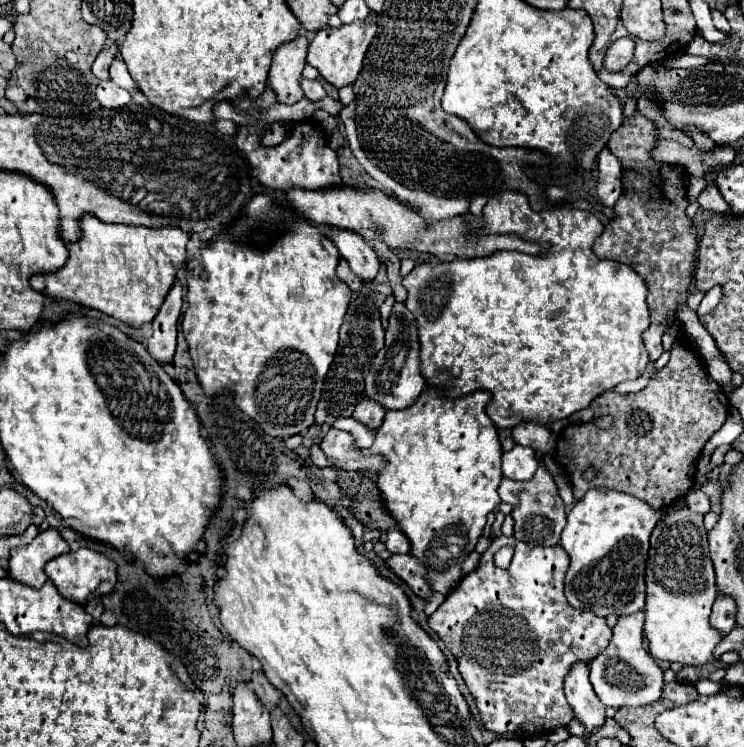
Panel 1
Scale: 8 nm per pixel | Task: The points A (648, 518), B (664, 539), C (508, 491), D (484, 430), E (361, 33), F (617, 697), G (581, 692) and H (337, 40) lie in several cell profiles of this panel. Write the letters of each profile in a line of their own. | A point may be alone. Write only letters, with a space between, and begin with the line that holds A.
A
B
C
D
E H
F
G

